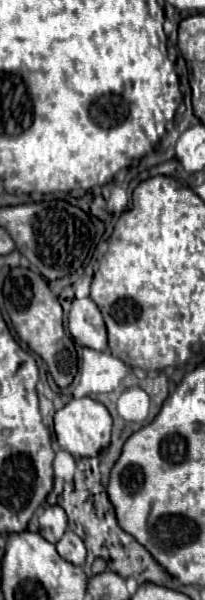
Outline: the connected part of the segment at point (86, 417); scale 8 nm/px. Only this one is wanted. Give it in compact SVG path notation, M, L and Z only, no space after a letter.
M80 398L80 400L70 400L62 410L54 414L54 430L56 438L62 450L70 452L76 460L80 458L94 458L102 450L110 446L110 432L112 432L112 418L100 402L92 398Z

